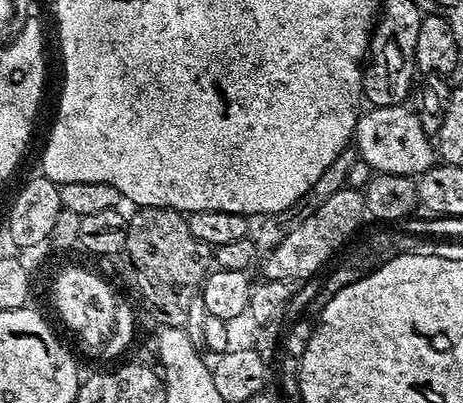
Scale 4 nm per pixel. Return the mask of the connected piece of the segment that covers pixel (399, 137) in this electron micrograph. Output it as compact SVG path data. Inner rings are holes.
M407 105L371 107L360 114L355 126L353 146L360 159L371 166L372 172L418 177L436 162L437 151L432 136L421 129L419 115L409 108Z

